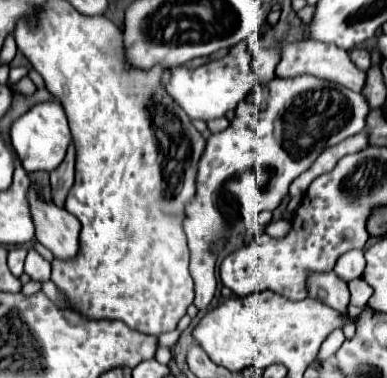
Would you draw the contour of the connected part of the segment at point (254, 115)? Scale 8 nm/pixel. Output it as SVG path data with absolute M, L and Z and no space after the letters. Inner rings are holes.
M299 75L289 79L271 79L267 83L257 85L235 109L235 119L231 125L215 133L207 139L205 151L197 165L197 181L195 181L195 195L185 205L185 219L183 229L189 239L191 251L191 277L195 281L195 305L203 311L214 298L217 280L215 267L217 255L213 253L217 241L229 241L233 235L247 233L249 229L257 227L257 215L261 211L275 211L281 201L287 197L289 185L295 177L311 167L311 163L327 149L343 139L361 133L365 129L365 115L369 113L369 105L365 97L359 93L347 93L345 87L317 79L313 75Z

